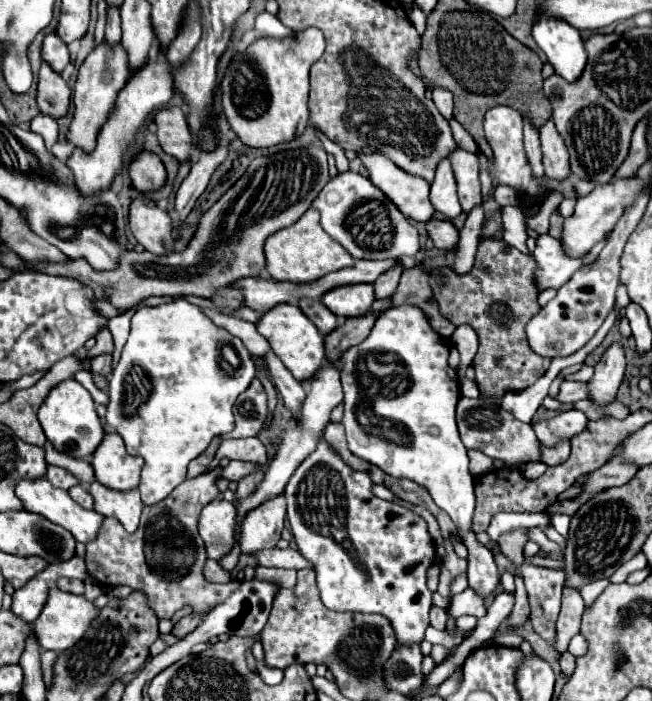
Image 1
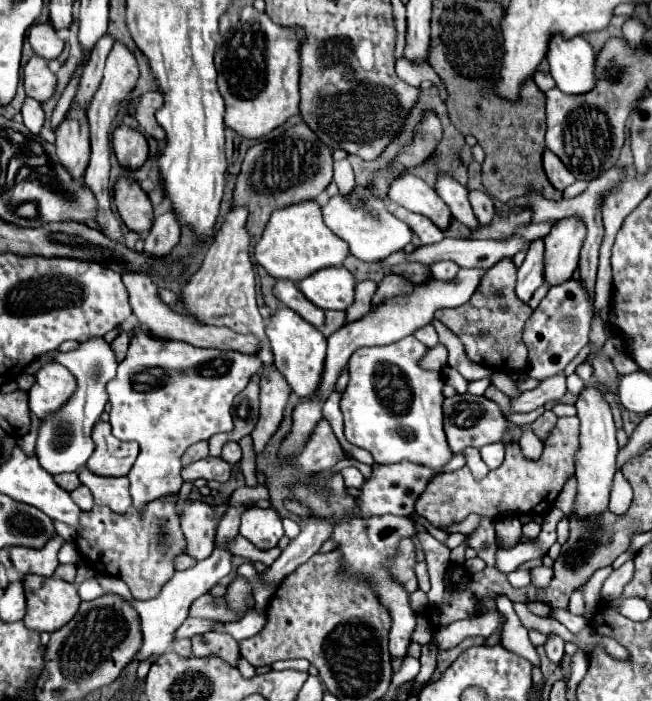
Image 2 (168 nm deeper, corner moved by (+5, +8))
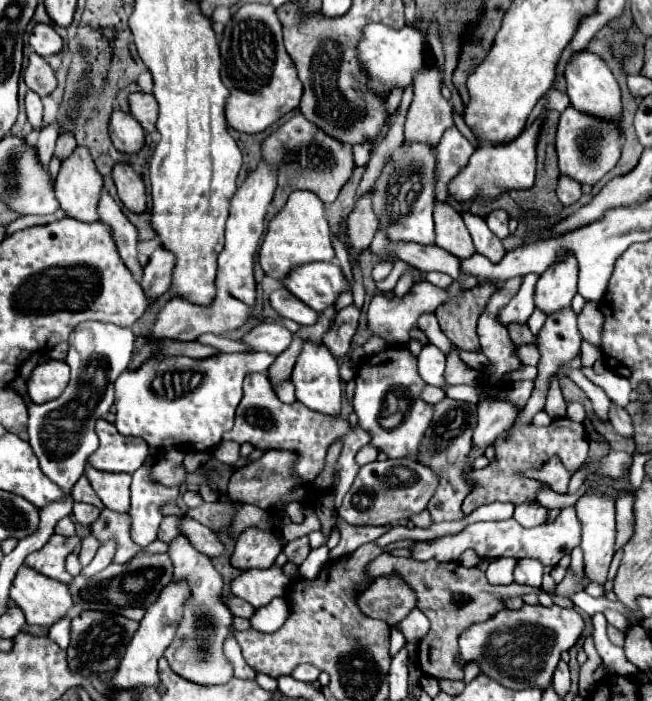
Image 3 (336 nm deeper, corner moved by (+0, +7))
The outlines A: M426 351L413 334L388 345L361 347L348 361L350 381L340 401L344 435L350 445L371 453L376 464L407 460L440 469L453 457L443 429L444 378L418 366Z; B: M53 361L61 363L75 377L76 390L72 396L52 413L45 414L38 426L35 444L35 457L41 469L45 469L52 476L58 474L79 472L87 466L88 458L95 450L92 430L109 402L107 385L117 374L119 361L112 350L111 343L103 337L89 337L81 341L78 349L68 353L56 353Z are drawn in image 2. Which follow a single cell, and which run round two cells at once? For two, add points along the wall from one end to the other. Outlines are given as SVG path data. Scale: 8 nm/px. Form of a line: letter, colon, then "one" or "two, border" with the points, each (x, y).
A: one
B: one

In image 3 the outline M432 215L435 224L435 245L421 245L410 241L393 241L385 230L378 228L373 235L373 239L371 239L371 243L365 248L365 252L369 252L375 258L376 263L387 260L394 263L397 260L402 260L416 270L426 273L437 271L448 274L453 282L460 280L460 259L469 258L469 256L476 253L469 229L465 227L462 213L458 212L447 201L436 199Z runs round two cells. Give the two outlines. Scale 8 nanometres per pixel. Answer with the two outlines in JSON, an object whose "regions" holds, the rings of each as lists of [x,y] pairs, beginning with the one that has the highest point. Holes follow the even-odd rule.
{"regions":[[[[447,201],[434,202],[433,219],[435,224],[435,245],[454,254],[459,259],[475,254],[475,248],[469,229],[465,227],[462,213]]],[[[378,228],[374,233],[371,243],[365,248],[365,252],[369,252],[369,254],[375,258],[376,263],[381,263],[387,260],[394,263],[397,260],[402,260],[416,270],[426,273],[437,271],[448,274],[453,282],[460,280],[460,259],[454,254],[451,254],[436,245],[421,245],[417,242],[410,241],[393,241],[389,234],[386,234],[386,231],[381,228]]]]}

